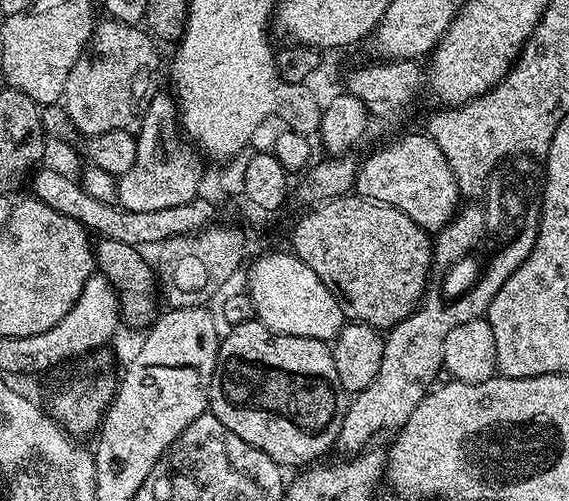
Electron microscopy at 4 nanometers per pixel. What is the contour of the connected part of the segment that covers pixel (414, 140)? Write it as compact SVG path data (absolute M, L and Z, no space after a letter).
M423 133L395 139L373 152L367 159L367 167L365 163L365 179L366 175L366 198L401 209L401 213L413 217L428 233L438 233L461 206L459 183L453 169L449 169L449 161L445 161L445 153Z

